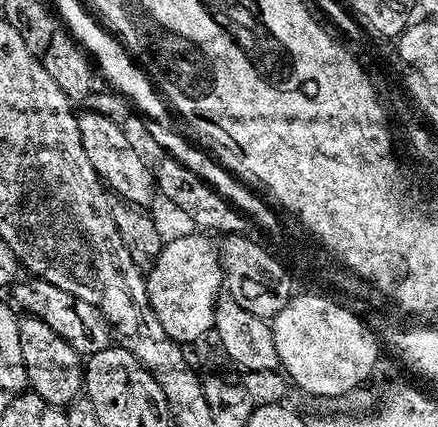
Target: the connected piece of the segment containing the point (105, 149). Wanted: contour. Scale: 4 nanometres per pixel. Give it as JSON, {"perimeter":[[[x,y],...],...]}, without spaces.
{"perimeter":[[[81,111],[77,113],[79,123],[79,139],[83,139],[83,151],[87,151],[87,159],[91,159],[91,167],[101,176],[102,182],[110,190],[117,192],[120,200],[138,207],[148,206],[155,194],[155,173],[141,153],[129,142],[122,126],[116,121],[107,119],[107,115]]]}

